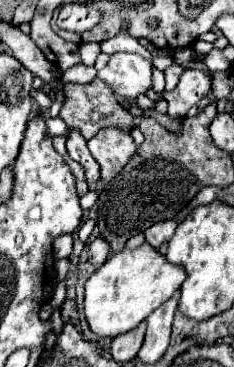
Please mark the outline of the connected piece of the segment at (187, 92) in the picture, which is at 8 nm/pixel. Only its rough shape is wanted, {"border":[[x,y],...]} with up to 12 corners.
{"border":[[187,68],[171,92],[169,116],[185,116],[211,94],[211,74]]}

